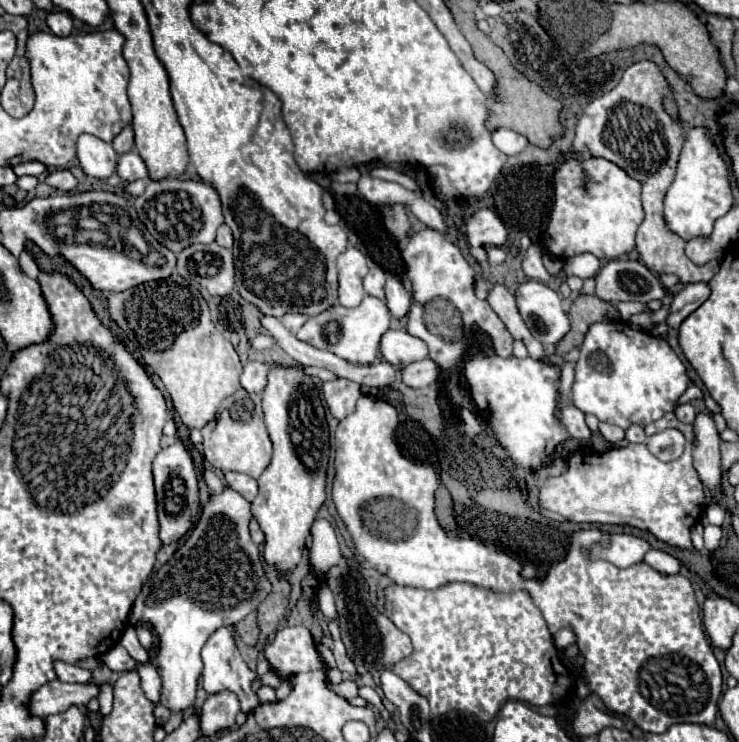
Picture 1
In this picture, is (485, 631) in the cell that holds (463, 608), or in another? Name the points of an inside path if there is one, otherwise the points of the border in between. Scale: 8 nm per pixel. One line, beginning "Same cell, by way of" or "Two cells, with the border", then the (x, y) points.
Same cell, by way of (483, 614)

